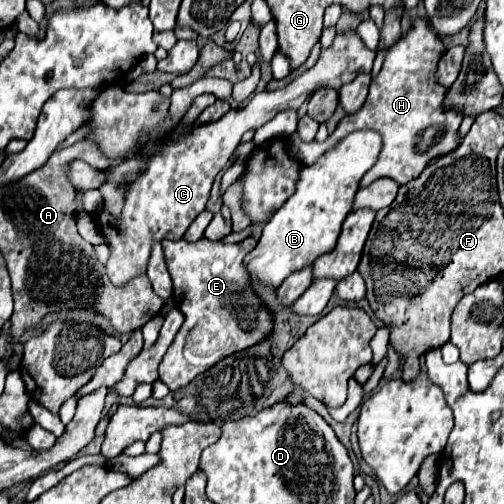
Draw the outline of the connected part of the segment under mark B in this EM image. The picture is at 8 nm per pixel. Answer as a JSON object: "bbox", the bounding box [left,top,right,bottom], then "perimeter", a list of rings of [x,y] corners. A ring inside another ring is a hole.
{"bbox":[243,130,381,288],"perimeter":[[[359,130],[343,138],[319,162],[307,166],[299,176],[295,194],[269,218],[257,246],[245,256],[243,264],[249,278],[259,280],[269,288],[277,288],[289,274],[299,272],[315,262],[325,252],[335,248],[345,216],[351,212],[353,196],[361,176],[375,164],[381,150],[379,134]]]}

